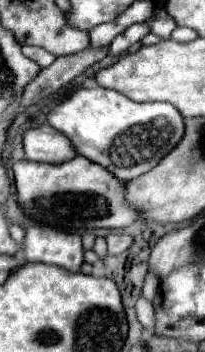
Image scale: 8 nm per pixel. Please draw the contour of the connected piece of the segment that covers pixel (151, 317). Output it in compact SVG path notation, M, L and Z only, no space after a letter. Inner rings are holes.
M143 296L137 300L137 318L139 322L155 334L155 308L151 302L147 302Z

